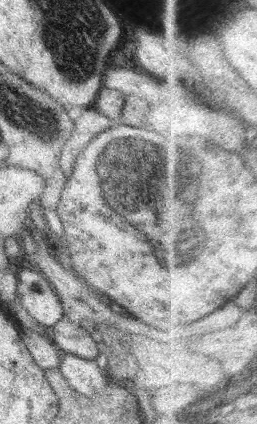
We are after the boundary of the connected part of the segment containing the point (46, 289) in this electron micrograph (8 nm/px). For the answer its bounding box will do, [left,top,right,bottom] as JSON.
[16,263,63,332]

